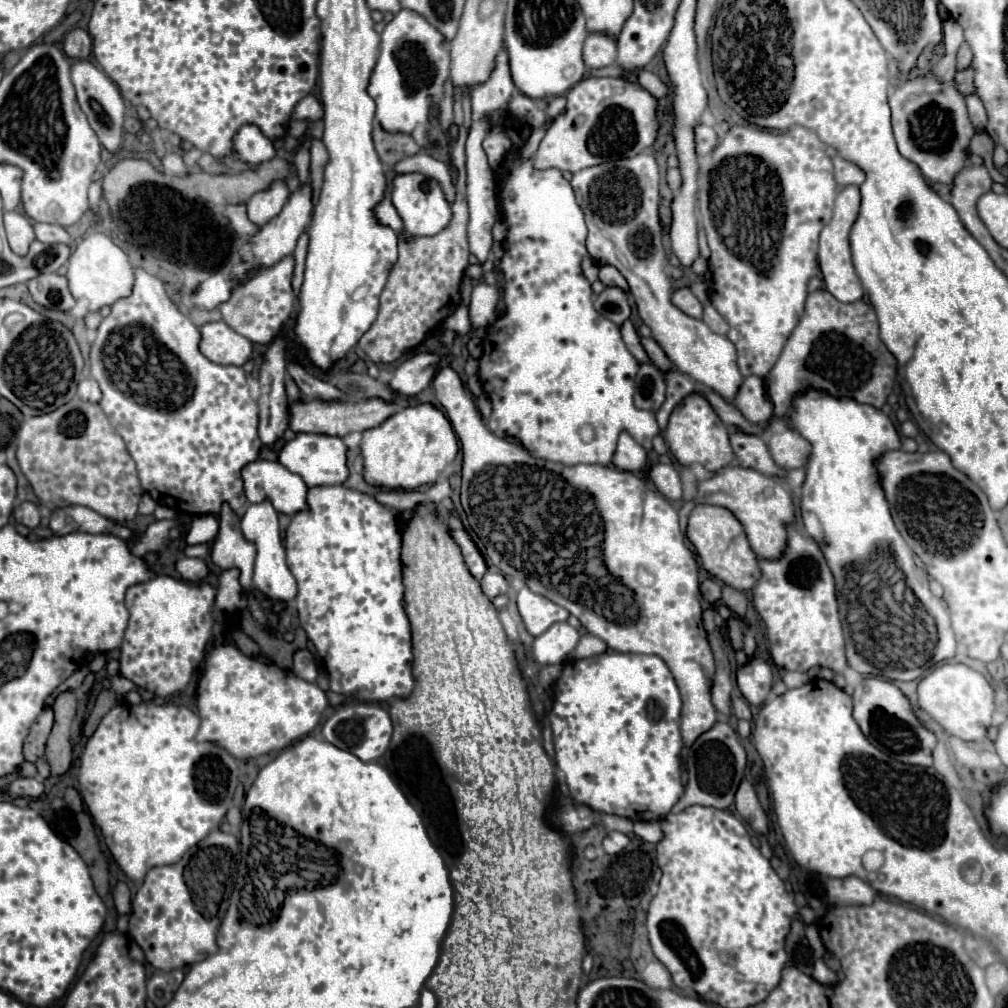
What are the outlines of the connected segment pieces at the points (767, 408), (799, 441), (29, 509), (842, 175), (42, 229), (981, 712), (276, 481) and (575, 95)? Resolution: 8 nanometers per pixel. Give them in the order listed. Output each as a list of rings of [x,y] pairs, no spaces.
[[[748,376],[740,384],[740,390],[734,398],[736,408],[754,424],[768,424],[772,414],[772,404],[766,396],[764,380],[758,376]]]
[[[796,430],[772,434],[772,436],[768,436],[766,442],[772,452],[774,462],[786,470],[806,466],[806,462],[810,458],[810,442],[804,440]]]
[[[22,502],[20,506],[16,506],[14,510],[14,518],[16,522],[28,526],[28,528],[36,528],[40,524],[40,512],[38,506],[32,502]]]
[[[834,156],[832,162],[834,162],[834,176],[840,186],[850,186],[850,184],[860,186],[866,180],[866,172],[862,172],[862,168],[858,168],[854,162],[842,160],[840,156]]]
[[[34,224],[36,238],[44,244],[72,244],[70,234],[56,224]]]
[[[942,664],[918,684],[918,704],[946,732],[962,740],[986,740],[994,712],[994,688],[976,670],[966,664]]]
[[[254,460],[242,468],[242,480],[248,502],[270,498],[278,512],[290,516],[306,510],[308,486],[298,474],[292,474],[280,462]]]
[[[584,78],[566,94],[566,110],[556,116],[534,158],[534,168],[578,172],[602,162],[632,158],[658,138],[658,100],[640,84],[626,78]]]

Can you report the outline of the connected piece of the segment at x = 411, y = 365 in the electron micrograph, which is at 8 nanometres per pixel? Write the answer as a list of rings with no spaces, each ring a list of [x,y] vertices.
[[[420,352],[412,358],[404,360],[398,370],[394,372],[394,378],[390,380],[390,386],[406,396],[414,396],[422,392],[434,378],[434,374],[440,368],[440,356],[432,352]]]

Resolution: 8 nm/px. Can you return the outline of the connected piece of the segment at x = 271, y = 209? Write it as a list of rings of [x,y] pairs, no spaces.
[[[274,182],[268,190],[258,192],[248,200],[248,204],[246,204],[248,220],[254,226],[264,226],[274,216],[278,216],[278,212],[284,208],[286,200],[288,200],[286,182]]]

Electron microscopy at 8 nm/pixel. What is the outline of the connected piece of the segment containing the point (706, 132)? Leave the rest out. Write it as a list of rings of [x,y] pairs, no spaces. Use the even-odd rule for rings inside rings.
[[[698,124],[694,128],[694,138],[696,138],[696,152],[698,156],[706,156],[708,152],[712,152],[716,148],[716,132],[712,132],[710,126],[704,126],[704,124]]]

